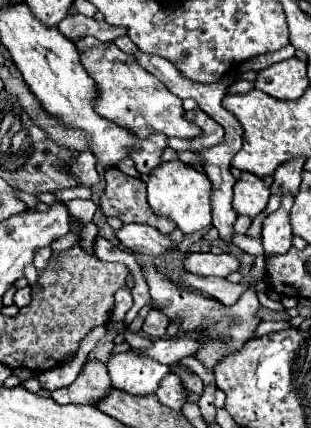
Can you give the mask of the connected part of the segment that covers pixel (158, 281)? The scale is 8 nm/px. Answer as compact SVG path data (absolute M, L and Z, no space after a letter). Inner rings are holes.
M142 262L140 270L142 270L142 276L146 278L148 288L150 288L150 298L152 298L150 306L154 310L164 312L168 322L182 320L180 330L184 334L188 334L190 330L194 330L198 334L200 348L196 352L196 358L210 372L214 372L214 364L218 364L218 360L222 360L222 356L240 352L240 348L246 344L246 340L256 336L256 328L262 322L262 318L258 314L260 312L260 302L254 296L254 292L248 290L248 292L242 294L242 298L234 306L224 306L222 302L216 302L210 296L202 296L200 292L194 292L194 290L184 290L178 284L170 282L152 262ZM202 326L206 326L206 328L202 328Z

